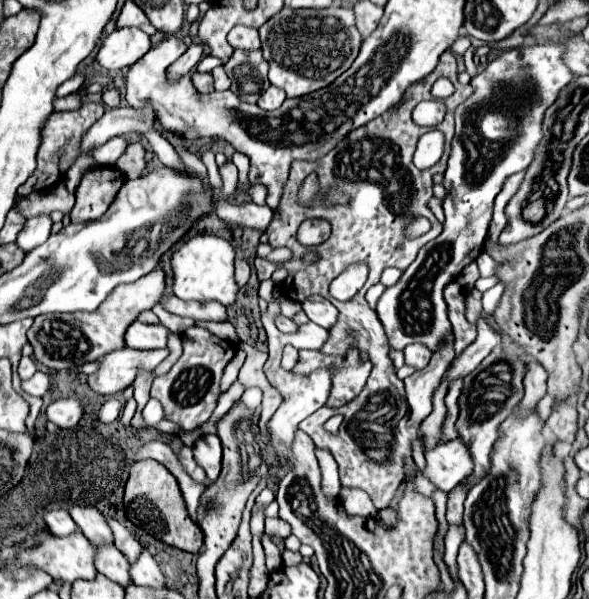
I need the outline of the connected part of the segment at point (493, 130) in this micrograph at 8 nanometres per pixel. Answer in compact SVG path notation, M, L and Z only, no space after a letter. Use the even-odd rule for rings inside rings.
M558 43L530 45L530 47L520 47L520 49L508 49L506 53L502 53L500 57L496 57L494 61L490 61L484 71L480 71L476 77L472 77L470 85L472 85L474 93L472 93L464 103L460 103L460 105L456 107L456 111L454 111L454 117L456 117L456 135L454 135L454 139L452 139L452 153L450 153L450 159L448 159L448 169L446 169L446 173L444 173L444 187L446 187L446 191L448 191L448 197L446 197L446 201L444 201L444 215L446 215L444 231L442 231L434 241L426 243L426 245L420 249L418 257L416 257L414 263L404 271L402 279L400 279L394 287L388 287L388 289L386 289L386 293L380 297L378 307L376 307L390 349L404 349L408 343L424 343L424 345L428 345L428 347L434 351L434 349L442 343L442 337L444 337L448 331L452 331L452 329L450 329L448 315L446 315L446 303L444 303L442 291L444 291L444 287L446 287L448 283L452 283L452 281L460 275L460 271L462 271L464 265L468 265L470 261L474 261L474 259L482 253L484 241L486 241L486 237L488 237L488 225L490 225L490 221L492 221L494 199L496 199L496 195L500 193L500 189L502 189L506 177L510 177L512 173L518 173L518 171L526 169L526 167L532 163L532 155L536 155L536 147L540 145L540 139L542 139L542 119L544 119L544 111L548 111L548 107L556 101L556 95L560 95L560 91L562 91L562 89L570 83L570 79L572 79L570 69L568 69L568 67L562 63L562 59L560 59L562 51L564 51L564 47L558 45Z

